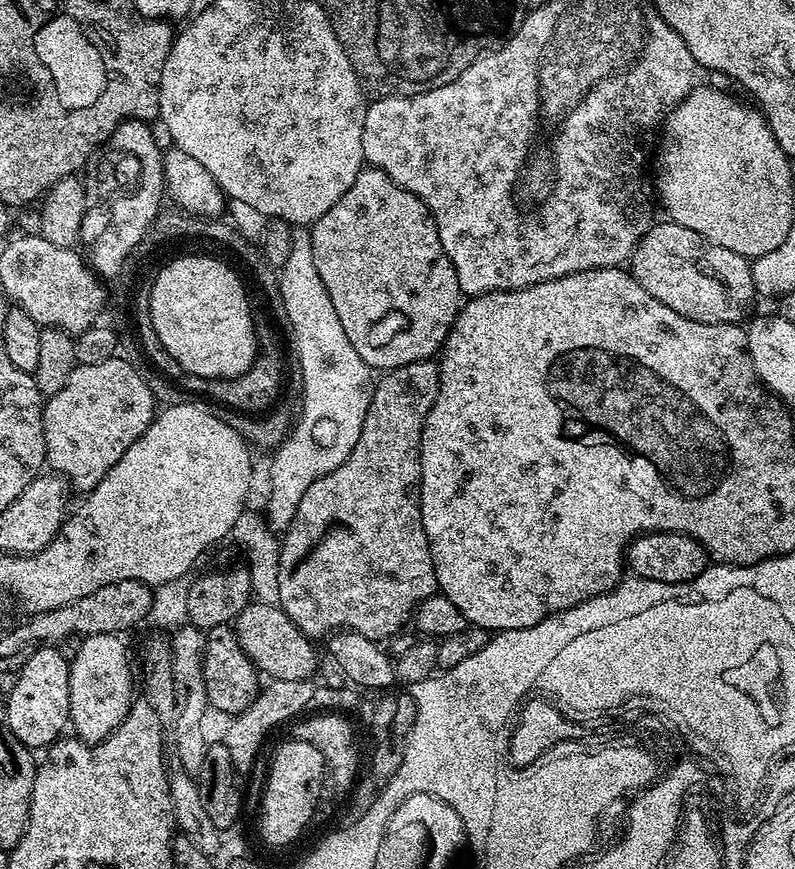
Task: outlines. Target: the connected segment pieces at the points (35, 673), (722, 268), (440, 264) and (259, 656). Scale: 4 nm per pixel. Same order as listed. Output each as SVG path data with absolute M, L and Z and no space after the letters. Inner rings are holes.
M59 647L43 648L30 658L15 673L16 681L6 693L10 730L33 750L47 749L65 735L70 721L70 670L69 660L62 658Z
M653 223L632 251L630 271L638 286L647 290L650 298L658 298L662 306L670 306L670 310L694 322L740 324L752 299L758 296L749 257L734 254L726 246L714 246L714 242L686 230L686 226L663 223Z
M365 166L361 168L358 178L354 178L350 190L346 190L346 194L342 194L342 198L338 198L338 202L334 202L334 206L330 206L330 210L326 210L326 214L322 214L322 218L318 218L316 223L311 225L310 235L314 250L314 266L318 266L318 278L322 278L322 286L326 286L326 294L330 294L330 302L334 302L338 322L342 322L342 330L346 330L346 338L350 338L350 346L358 350L358 354L368 363L369 368L387 370L406 366L410 362L430 360L443 349L444 340L448 337L456 315L460 313L462 293L458 286L458 274L446 250L442 250L442 238L438 238L438 226L434 222L432 211L418 197L410 194L410 190L398 186L398 182L391 180L382 169Z
M253 602L247 604L242 610L242 614L236 616L234 631L242 650L252 659L252 665L263 673L265 677L268 675L268 678L272 680L285 680L286 682L312 680L316 672L316 652L312 649L313 641L304 635L300 627L284 613L283 608L275 603L272 604Z

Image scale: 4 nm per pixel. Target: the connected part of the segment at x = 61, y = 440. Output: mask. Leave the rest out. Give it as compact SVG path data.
M115 358L106 362L98 362L98 366L86 366L85 364L77 364L74 374L70 374L70 378L66 381L66 386L62 386L62 390L58 390L58 394L47 397L44 405L44 433L46 434L46 454L48 455L46 464L53 473L59 474L68 481L73 489L76 488L80 494L87 494L98 486L98 482L102 482L102 478L106 478L106 474L114 466L114 462L118 462L118 458L122 458L122 454L126 450L130 450L130 446L134 446L134 442L138 442L138 438L142 438L142 434L152 424L152 417L158 411L158 403L150 392L150 386L147 379L141 374L141 369L137 365L131 365L129 362L120 361Z

